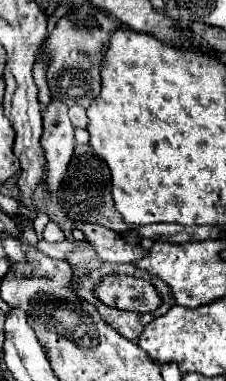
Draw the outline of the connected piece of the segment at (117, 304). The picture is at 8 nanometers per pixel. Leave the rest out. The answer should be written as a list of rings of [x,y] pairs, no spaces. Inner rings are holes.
[[[105,274],[93,292],[105,306],[139,314],[155,312],[163,304],[157,288],[149,280],[131,274]]]

